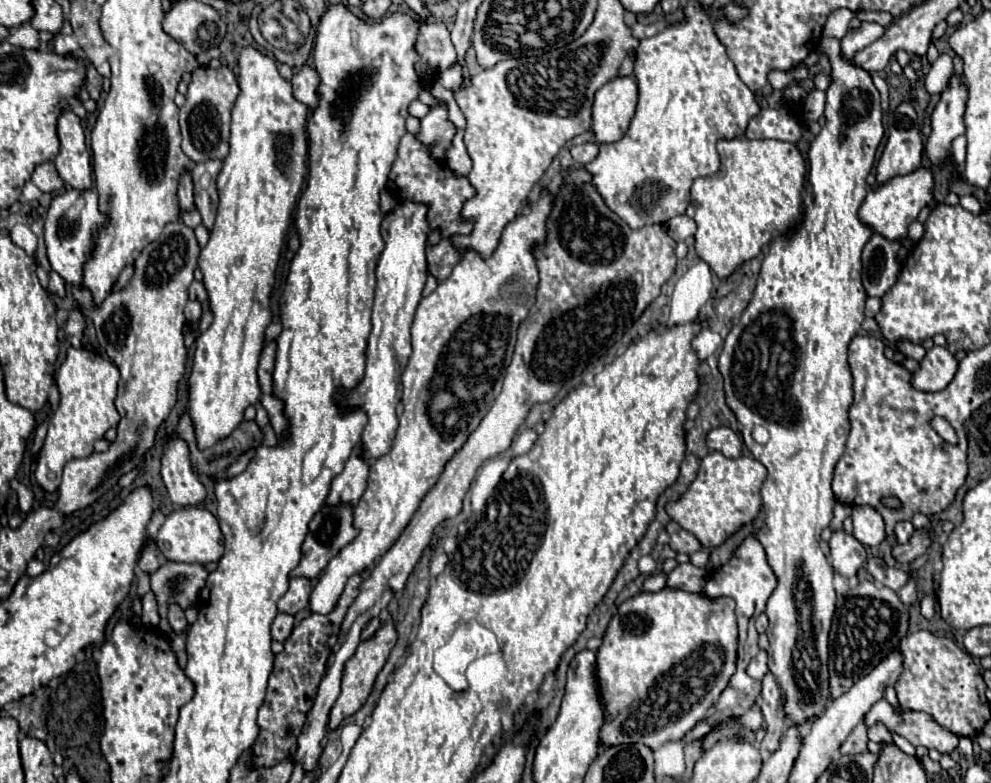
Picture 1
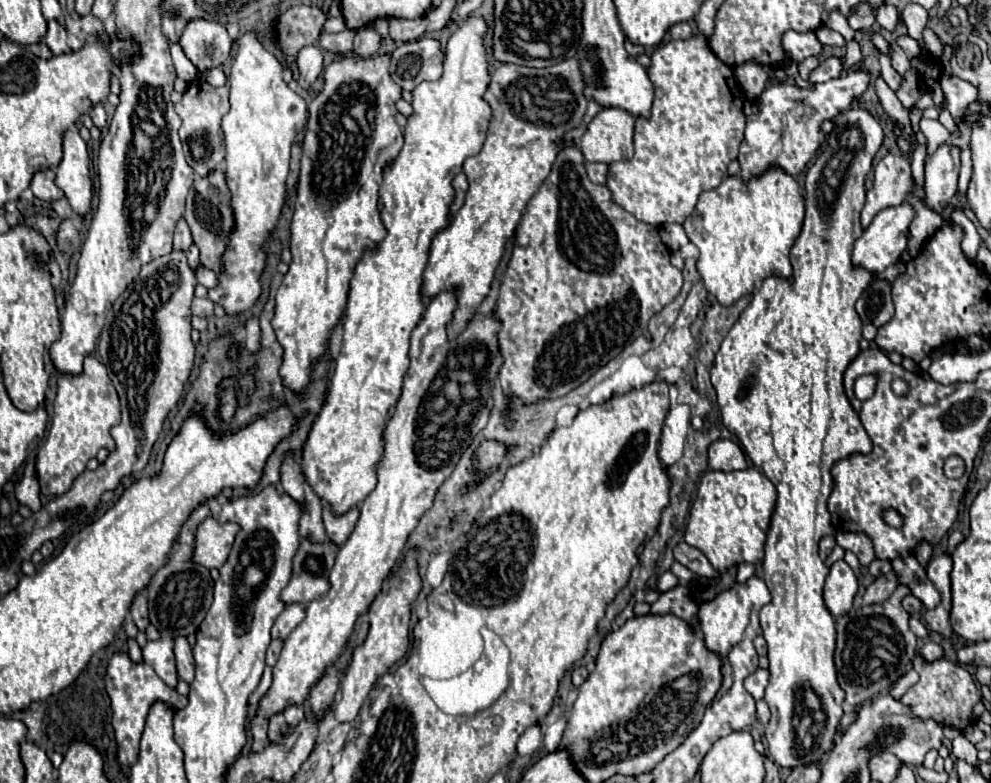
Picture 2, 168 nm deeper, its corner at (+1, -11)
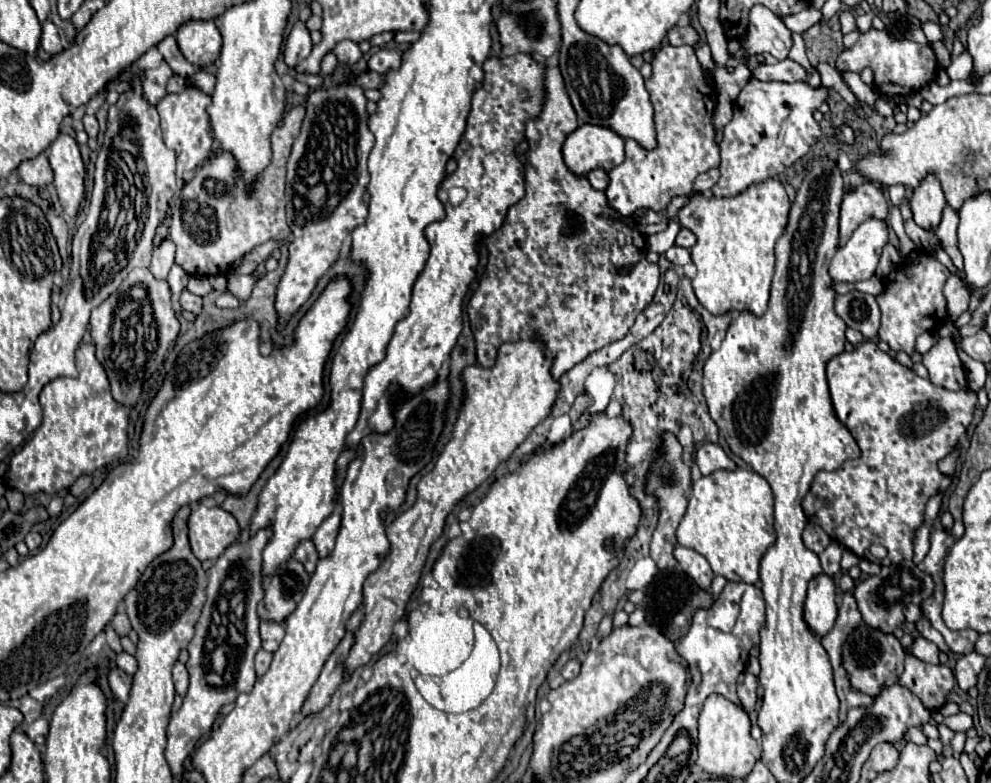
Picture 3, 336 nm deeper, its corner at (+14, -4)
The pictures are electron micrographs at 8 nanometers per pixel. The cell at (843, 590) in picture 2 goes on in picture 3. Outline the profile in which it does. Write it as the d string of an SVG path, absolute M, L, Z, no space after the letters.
M821 573L815 579L811 579L807 587L807 601L805 601L803 617L807 625L821 637L833 627L835 617L837 617L835 591L837 591L835 581L827 573Z

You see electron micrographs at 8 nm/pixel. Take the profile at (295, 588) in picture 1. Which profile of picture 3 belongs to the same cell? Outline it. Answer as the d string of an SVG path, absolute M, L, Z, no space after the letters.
M263 621L261 623L261 639L265 651L277 651L277 645L285 637L285 625L279 621Z

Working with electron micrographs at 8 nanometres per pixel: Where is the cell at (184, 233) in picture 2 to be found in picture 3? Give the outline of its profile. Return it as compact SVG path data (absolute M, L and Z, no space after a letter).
M165 237L157 247L155 247L155 251L153 251L153 261L151 261L151 273L155 275L155 277L161 277L161 279L165 279L167 277L167 273L169 273L169 269L171 269L171 265L173 265L173 261L175 261L175 243L171 241L171 237Z

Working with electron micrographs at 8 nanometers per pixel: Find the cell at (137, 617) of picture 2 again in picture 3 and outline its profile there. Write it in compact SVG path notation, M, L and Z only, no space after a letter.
M119 611L119 613L111 619L111 625L113 625L113 629L119 633L119 637L123 637L123 635L127 635L127 633L131 631L131 623L129 623L129 617L127 617L125 611Z

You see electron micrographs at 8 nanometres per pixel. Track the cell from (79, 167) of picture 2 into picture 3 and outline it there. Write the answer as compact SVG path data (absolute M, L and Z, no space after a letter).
M59 133L59 137L49 147L49 163L53 169L53 177L55 177L53 183L59 201L63 205L63 211L75 217L79 203L85 195L85 187L83 187L85 167L79 155L79 147L71 135Z

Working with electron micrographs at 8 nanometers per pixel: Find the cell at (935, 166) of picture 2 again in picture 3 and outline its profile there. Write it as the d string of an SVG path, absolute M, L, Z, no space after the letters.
M933 173L925 175L911 195L911 211L915 223L923 229L937 229L945 203L947 201L941 191L939 179Z

